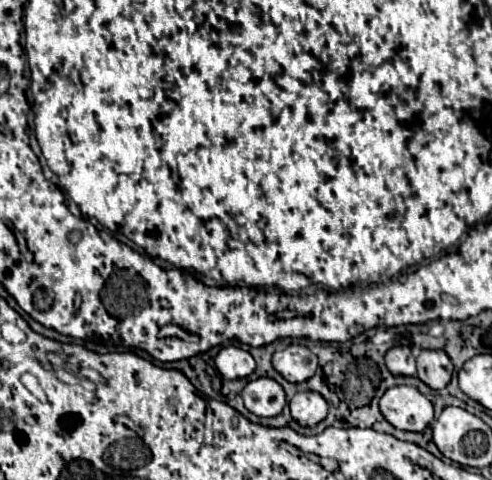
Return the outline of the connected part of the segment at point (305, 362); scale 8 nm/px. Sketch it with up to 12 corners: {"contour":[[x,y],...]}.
{"contour":[[304,345],[274,353],[272,365],[288,383],[316,373],[318,357]]}

